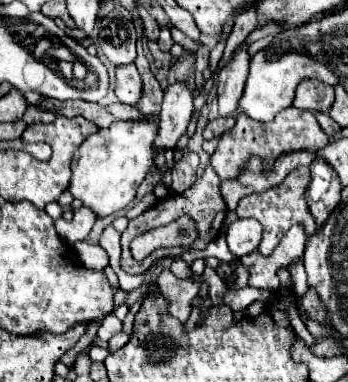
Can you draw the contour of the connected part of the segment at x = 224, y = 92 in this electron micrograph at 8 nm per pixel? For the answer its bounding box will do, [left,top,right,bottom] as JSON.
[217,44,249,116]

